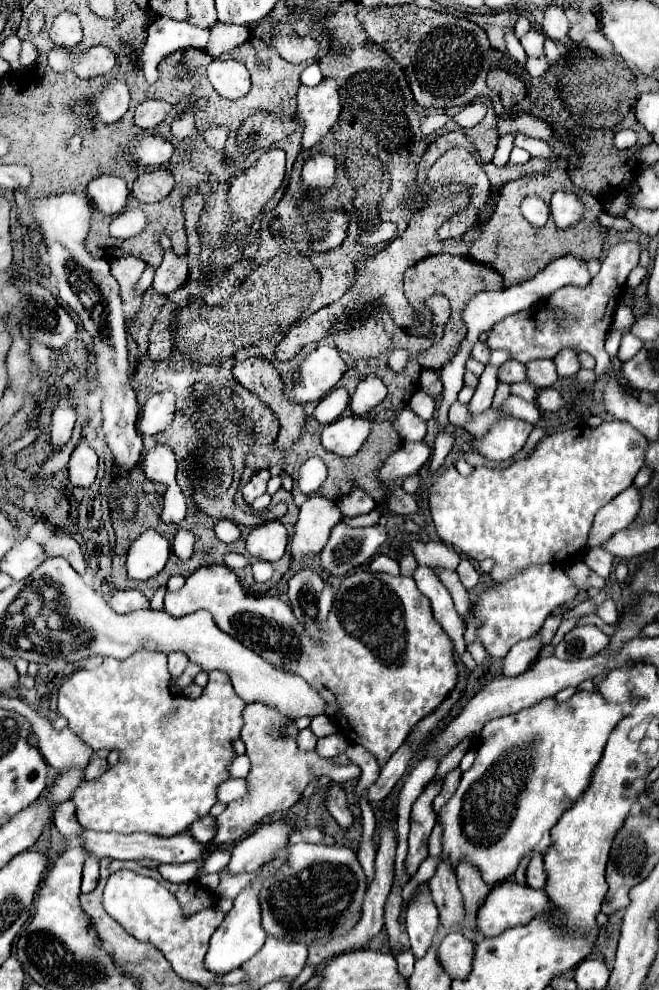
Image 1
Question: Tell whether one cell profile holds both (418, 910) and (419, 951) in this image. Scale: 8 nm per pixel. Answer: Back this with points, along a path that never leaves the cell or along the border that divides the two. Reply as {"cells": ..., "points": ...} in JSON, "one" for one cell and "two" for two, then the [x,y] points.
{"cells":"one","points":[[414,943]]}

